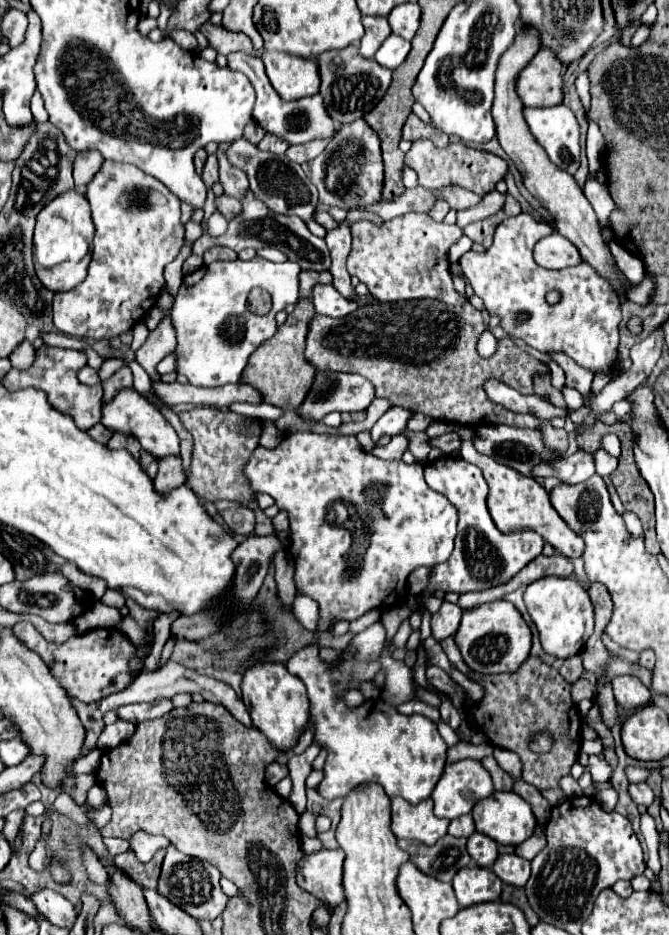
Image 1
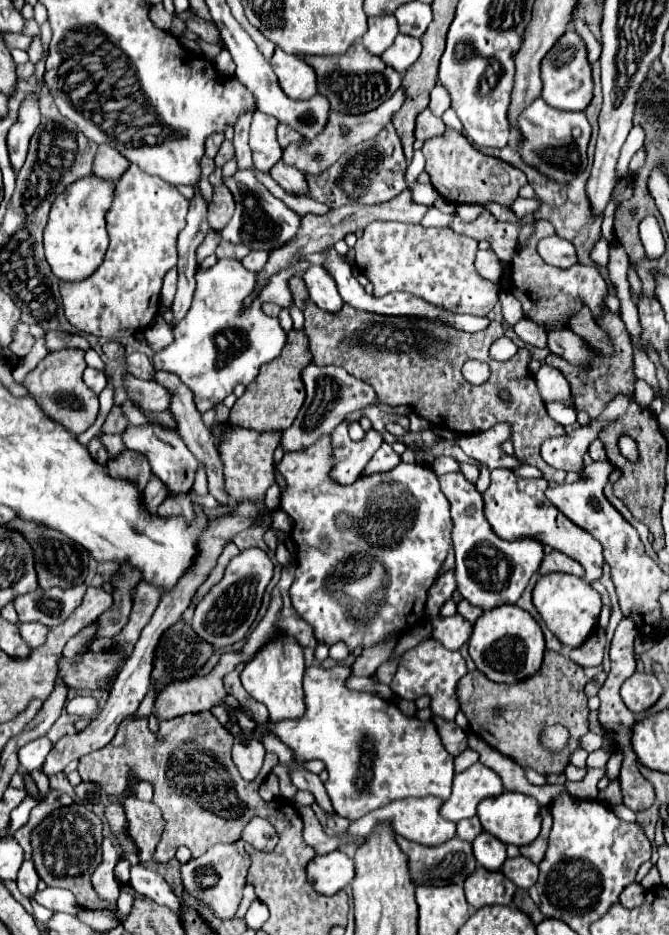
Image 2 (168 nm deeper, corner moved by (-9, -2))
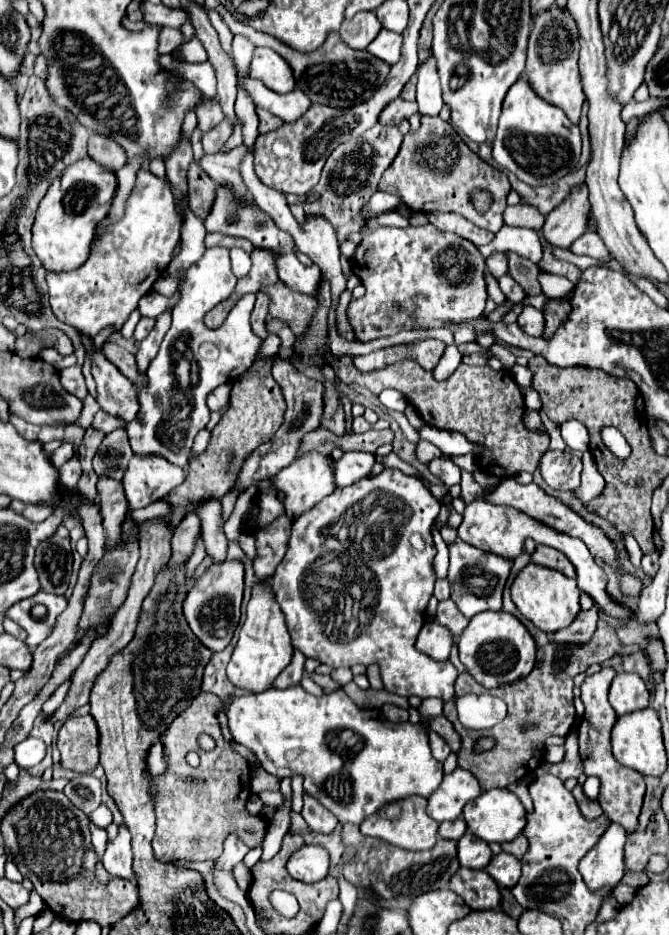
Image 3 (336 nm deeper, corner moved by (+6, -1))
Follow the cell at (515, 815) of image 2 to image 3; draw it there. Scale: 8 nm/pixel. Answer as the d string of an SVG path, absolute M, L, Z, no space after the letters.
M508 788L482 792L464 806L462 816L468 828L486 842L510 842L526 826L526 810Z

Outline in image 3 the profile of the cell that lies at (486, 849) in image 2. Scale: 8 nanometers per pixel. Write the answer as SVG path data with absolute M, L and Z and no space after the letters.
M466 830L466 834L458 840L458 860L464 868L484 870L492 860L492 850L488 842L476 838L470 830Z

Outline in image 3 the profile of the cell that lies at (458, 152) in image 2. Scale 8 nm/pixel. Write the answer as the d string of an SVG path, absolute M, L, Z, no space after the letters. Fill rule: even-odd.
M422 116L420 128L404 136L400 154L396 156L396 162L392 162L392 166L384 172L378 190L398 194L410 210L456 212L484 230L498 232L504 226L502 212L506 208L506 196L512 188L506 174L492 168L478 154L474 154L448 122L438 116ZM474 188L486 188L494 196L494 204L486 214L478 214L468 200L468 192Z

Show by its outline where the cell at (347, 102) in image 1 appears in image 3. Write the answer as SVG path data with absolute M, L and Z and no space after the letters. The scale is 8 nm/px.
M218 6L216 10L222 16L222 20L228 24L232 34L244 34L254 46L268 46L268 48L276 50L290 64L294 78L296 78L296 86L304 94L308 94L308 98L312 102L334 106L334 108L350 108L354 104L366 102L384 84L384 80L390 72L390 66L386 62L380 62L380 58L372 56L368 50L350 48L348 44L344 44L340 40L338 34L328 34L328 38L324 40L324 46L320 46L320 50L300 54L298 50L292 50L288 44L280 42L278 38L272 38L270 34L258 32L252 26L240 24L224 6Z

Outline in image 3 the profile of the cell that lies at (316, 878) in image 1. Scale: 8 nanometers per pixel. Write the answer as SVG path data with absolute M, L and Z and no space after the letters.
M302 846L288 860L288 872L300 882L318 882L328 874L328 852L322 846Z

